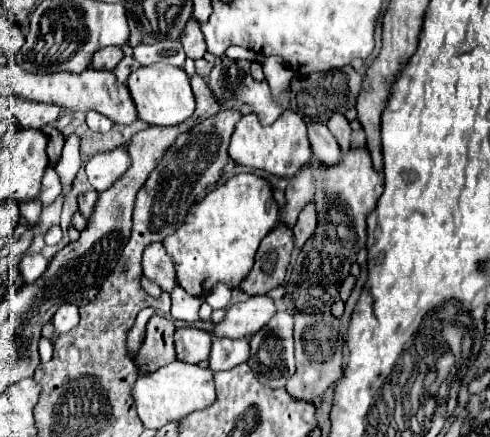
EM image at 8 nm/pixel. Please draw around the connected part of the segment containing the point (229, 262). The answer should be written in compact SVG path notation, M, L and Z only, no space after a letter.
M237 174L223 186L217 186L199 204L189 208L185 224L163 242L175 260L179 286L193 296L209 294L219 282L239 288L239 282L253 266L261 240L277 222L279 208L267 180L255 174Z

